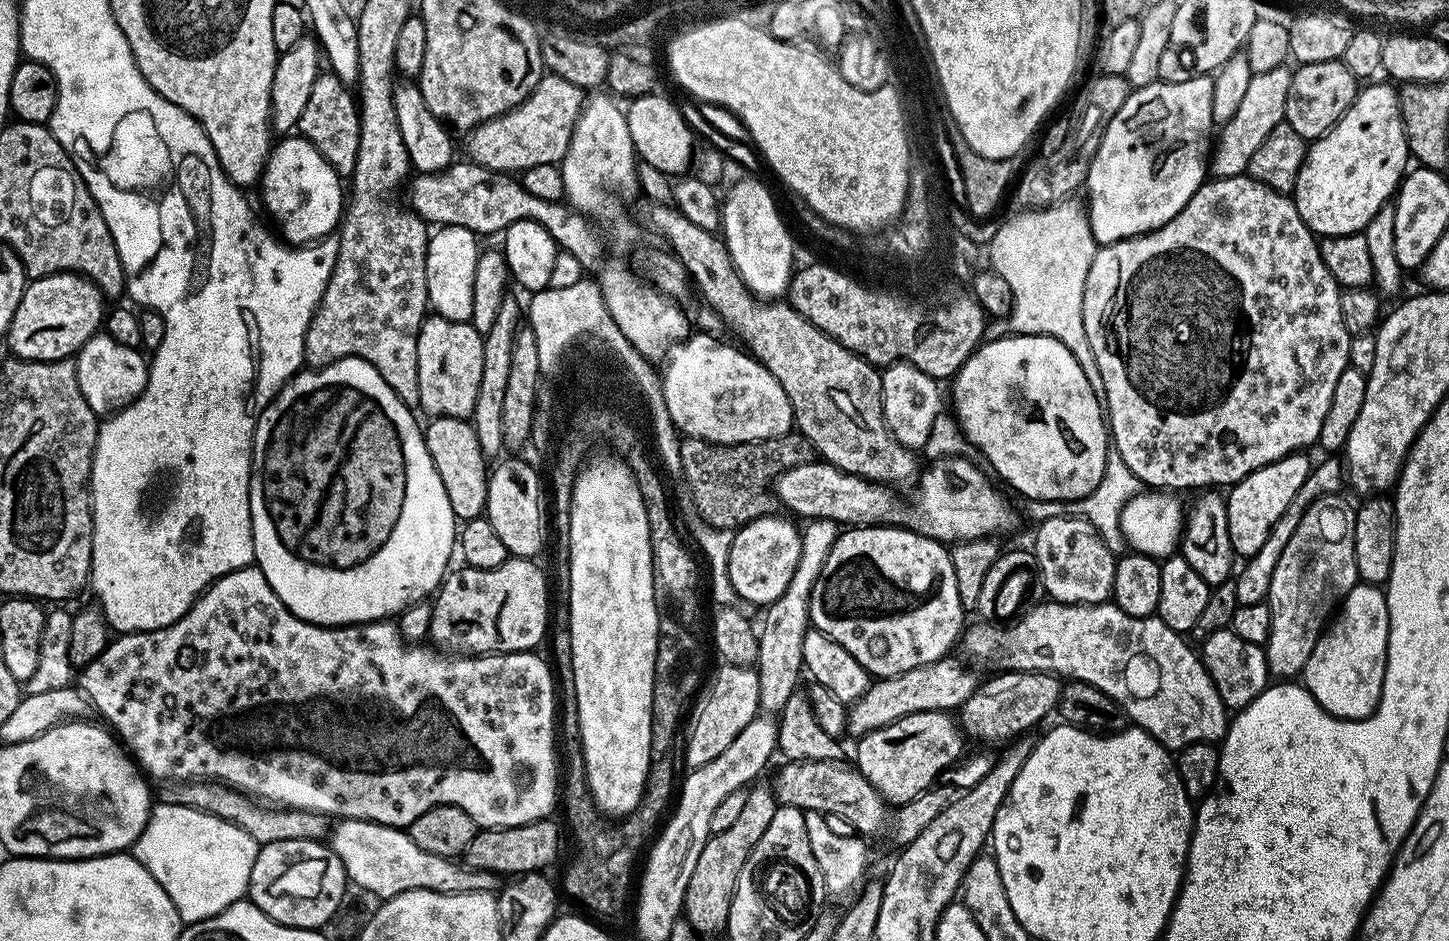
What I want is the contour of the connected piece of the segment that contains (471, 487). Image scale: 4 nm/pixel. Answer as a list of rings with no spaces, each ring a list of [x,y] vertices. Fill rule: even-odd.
[[[438,416],[427,422],[428,428],[426,424],[423,429],[426,450],[430,450],[430,458],[438,470],[438,478],[442,478],[442,486],[446,486],[446,498],[450,498],[457,521],[473,520],[485,515],[490,468],[484,465],[487,463],[478,446],[478,434],[468,420]]]

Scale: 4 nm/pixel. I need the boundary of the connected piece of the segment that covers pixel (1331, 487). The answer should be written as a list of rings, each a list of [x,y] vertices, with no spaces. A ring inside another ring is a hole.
[[[1336,454],[1329,455],[1328,460],[1321,464],[1317,463],[1310,470],[1306,482],[1298,486],[1298,494],[1294,494],[1290,506],[1282,510],[1282,518],[1274,522],[1270,534],[1266,537],[1266,542],[1258,550],[1258,554],[1247,557],[1243,561],[1244,569],[1235,573],[1237,602],[1241,604],[1263,604],[1267,601],[1270,590],[1270,578],[1274,578],[1274,566],[1278,566],[1278,558],[1282,558],[1282,550],[1286,550],[1286,542],[1290,542],[1290,537],[1294,535],[1294,530],[1298,530],[1298,522],[1302,522],[1302,514],[1311,506],[1314,501],[1323,496],[1335,496],[1343,493],[1346,488],[1346,469],[1341,457]]]

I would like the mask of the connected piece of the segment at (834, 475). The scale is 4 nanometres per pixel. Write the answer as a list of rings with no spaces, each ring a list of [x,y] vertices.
[[[960,456],[933,459],[928,464],[929,468],[919,473],[918,483],[915,485],[916,497],[909,504],[896,493],[899,491],[893,490],[889,485],[876,484],[872,480],[846,474],[827,462],[813,462],[786,470],[776,477],[774,495],[783,507],[785,504],[793,512],[793,517],[804,516],[805,521],[835,520],[840,526],[899,526],[941,542],[977,540],[983,536],[1003,537],[1003,532],[1015,530],[1016,512],[1012,509],[1011,502],[988,481],[989,473],[976,464],[978,463]]]

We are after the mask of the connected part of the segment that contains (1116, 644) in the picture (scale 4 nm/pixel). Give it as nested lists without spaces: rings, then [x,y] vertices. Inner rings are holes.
[[[1041,602],[1007,626],[997,626],[992,622],[975,623],[969,623],[962,632],[962,648],[964,644],[965,654],[974,663],[989,664],[992,670],[1009,672],[1051,672],[1061,678],[1069,676],[1075,682],[1094,686],[1109,696],[1135,727],[1149,732],[1169,750],[1179,750],[1187,744],[1223,741],[1228,730],[1229,709],[1224,707],[1210,674],[1204,669],[1203,659],[1197,653],[1195,656],[1193,645],[1181,633],[1166,626],[1159,615],[1134,618],[1111,602]]]

